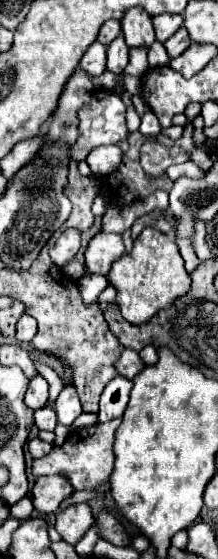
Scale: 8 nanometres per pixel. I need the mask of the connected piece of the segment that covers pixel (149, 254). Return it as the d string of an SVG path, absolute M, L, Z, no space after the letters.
M145 228L133 244L133 250L121 256L111 266L109 282L117 290L117 306L123 312L123 318L135 326L147 324L159 310L169 308L177 298L185 296L191 290L191 278L183 268L183 258L179 254L173 238L153 228Z

